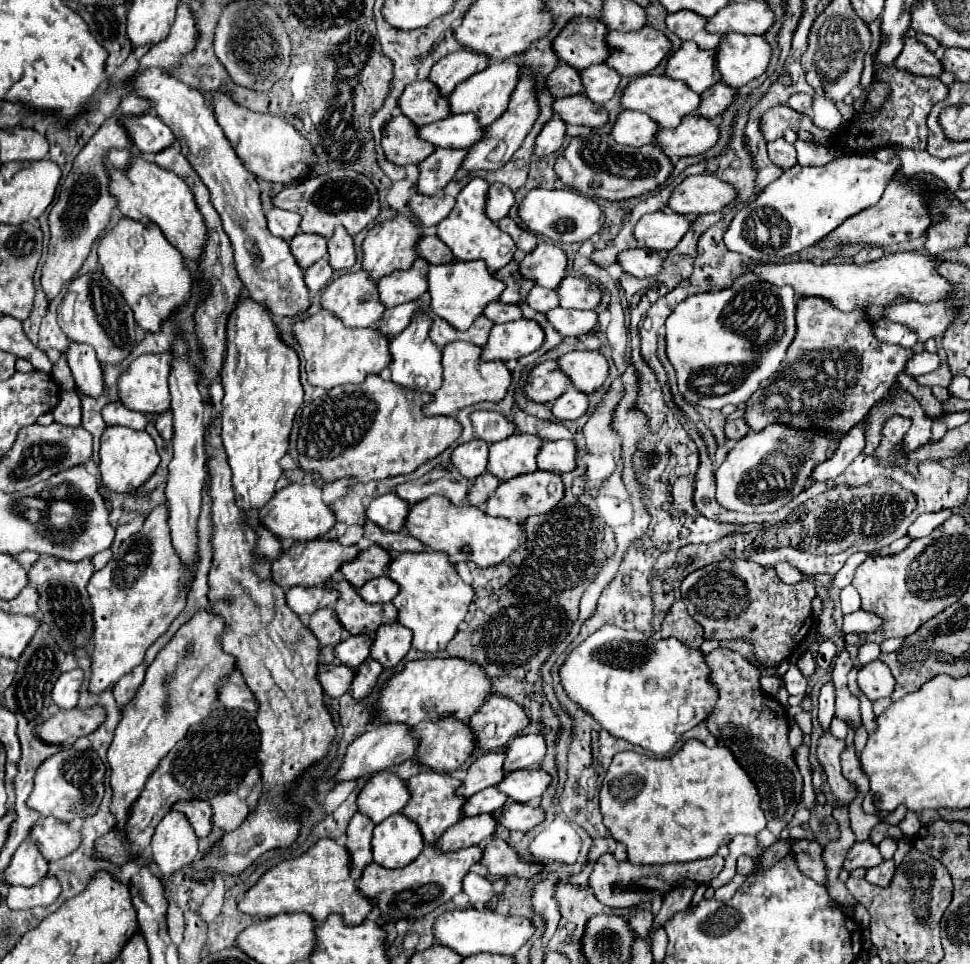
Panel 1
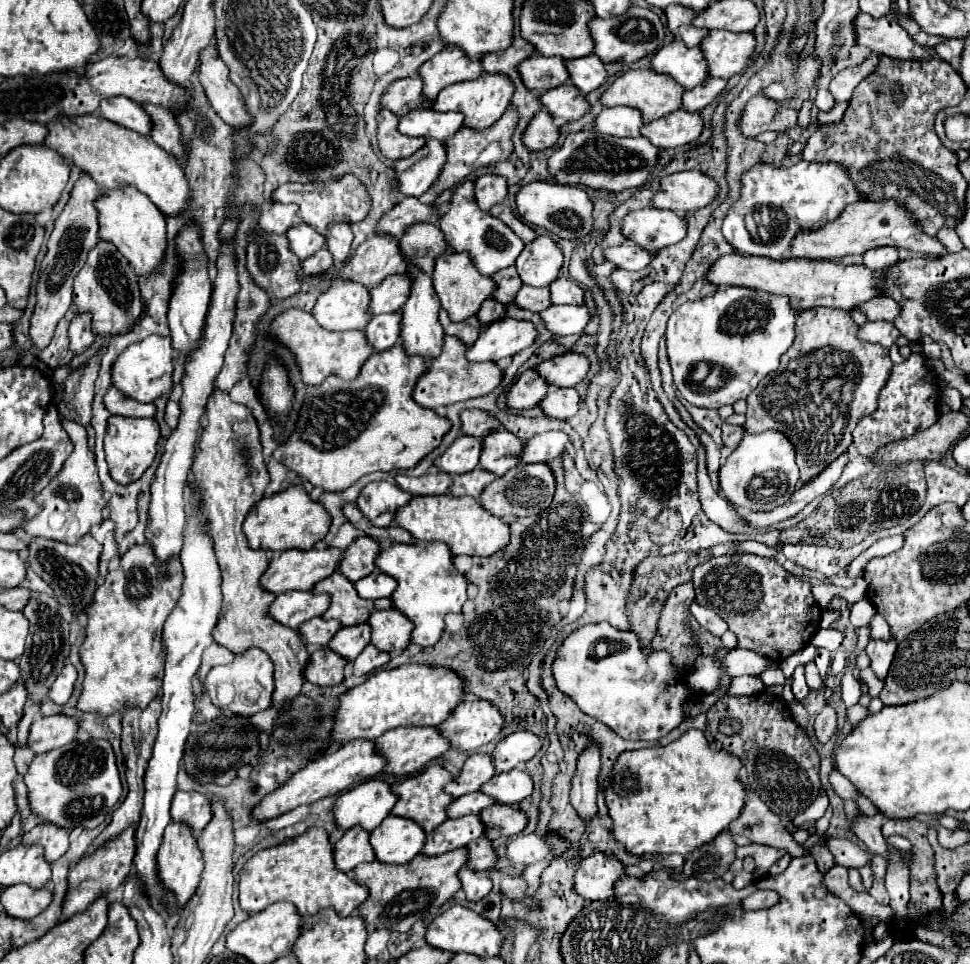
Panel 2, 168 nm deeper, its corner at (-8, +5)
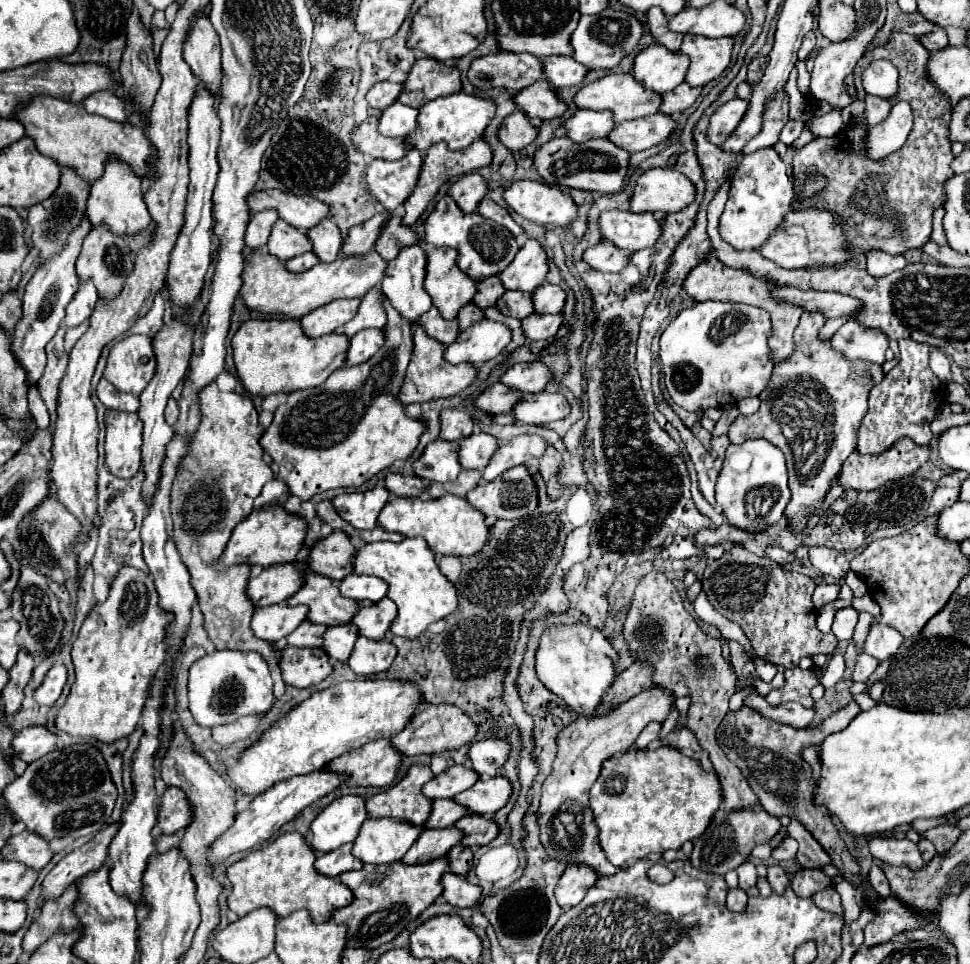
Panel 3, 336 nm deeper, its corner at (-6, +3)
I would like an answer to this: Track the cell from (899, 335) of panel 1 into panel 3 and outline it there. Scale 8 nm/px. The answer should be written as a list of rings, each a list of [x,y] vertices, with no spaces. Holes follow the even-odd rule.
[[[848,320],[834,336],[830,344],[836,352],[840,350],[848,360],[866,360],[872,364],[884,364],[884,352],[888,350],[888,338],[876,334],[876,330],[864,330]]]

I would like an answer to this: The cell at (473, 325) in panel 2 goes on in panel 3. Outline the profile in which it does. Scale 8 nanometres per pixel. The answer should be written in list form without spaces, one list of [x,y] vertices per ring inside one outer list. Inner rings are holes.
[[[432,306],[428,312],[424,312],[416,322],[416,326],[422,326],[426,330],[426,334],[434,340],[438,340],[440,344],[448,346],[454,342],[456,334],[458,334],[458,326],[456,326],[456,320],[448,322],[444,318],[440,318],[438,310]]]

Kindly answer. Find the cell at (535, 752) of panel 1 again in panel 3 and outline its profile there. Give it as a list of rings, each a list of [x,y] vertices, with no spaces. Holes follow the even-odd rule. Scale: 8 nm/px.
[[[496,738],[472,742],[468,748],[468,760],[472,764],[470,768],[480,776],[496,776],[500,774],[500,766],[508,758],[508,750],[510,746],[504,740]]]

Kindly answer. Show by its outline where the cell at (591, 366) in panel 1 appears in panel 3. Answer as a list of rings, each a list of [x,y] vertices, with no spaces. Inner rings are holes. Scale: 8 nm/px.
[[[534,360],[534,362],[526,362],[526,364],[514,364],[510,366],[502,376],[500,382],[512,390],[518,392],[542,392],[544,386],[550,382],[552,372],[546,364]]]

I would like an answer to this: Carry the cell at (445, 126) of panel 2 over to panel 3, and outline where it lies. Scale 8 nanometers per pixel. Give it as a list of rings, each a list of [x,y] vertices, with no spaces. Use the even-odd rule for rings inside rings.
[[[394,102],[382,112],[378,122],[378,132],[392,138],[404,138],[416,128],[416,114],[418,110],[412,110],[410,106]]]

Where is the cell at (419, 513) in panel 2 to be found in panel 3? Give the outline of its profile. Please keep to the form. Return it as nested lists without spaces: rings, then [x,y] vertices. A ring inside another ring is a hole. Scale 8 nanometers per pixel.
[[[450,494],[440,500],[424,500],[424,502],[420,498],[392,498],[382,508],[382,512],[378,516],[378,524],[384,530],[398,532],[402,536],[422,536],[432,552],[446,554],[446,556],[472,556],[488,540],[488,526],[484,524],[484,516],[474,506],[470,506],[466,498],[458,498],[458,496],[450,496]]]

